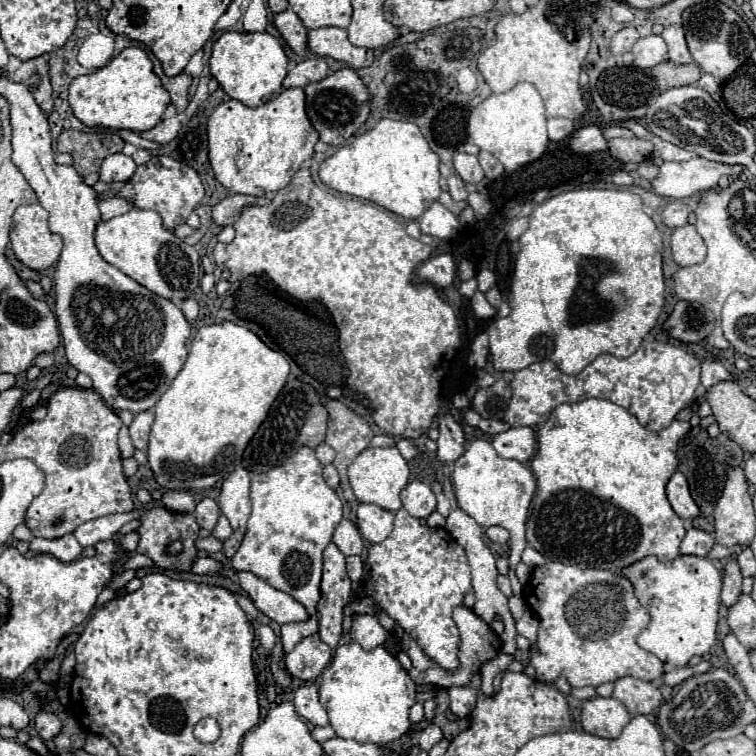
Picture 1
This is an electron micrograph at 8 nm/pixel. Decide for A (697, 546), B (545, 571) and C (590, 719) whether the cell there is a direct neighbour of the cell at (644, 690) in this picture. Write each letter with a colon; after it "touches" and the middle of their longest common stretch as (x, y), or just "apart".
A: apart
B: touches (636, 678)
C: touches (623, 705)

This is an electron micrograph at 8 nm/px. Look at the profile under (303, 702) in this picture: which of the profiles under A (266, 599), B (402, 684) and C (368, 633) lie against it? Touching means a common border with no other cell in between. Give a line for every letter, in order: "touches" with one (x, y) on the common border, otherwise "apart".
A: apart
B: touches (322, 704)
C: apart

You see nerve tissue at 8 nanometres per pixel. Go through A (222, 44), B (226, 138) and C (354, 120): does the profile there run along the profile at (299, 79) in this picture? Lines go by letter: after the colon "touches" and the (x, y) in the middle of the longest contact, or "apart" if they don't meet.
A: touches (285, 77)
B: touches (294, 87)
C: touches (317, 80)

